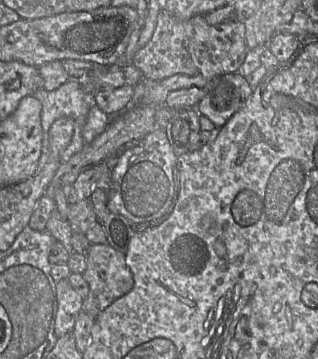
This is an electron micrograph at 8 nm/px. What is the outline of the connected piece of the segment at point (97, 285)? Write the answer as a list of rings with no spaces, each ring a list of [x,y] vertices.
[[[108,243],[92,244],[87,255],[87,268],[82,273],[89,285],[82,310],[97,317],[134,285],[133,274],[126,264],[125,254]]]

